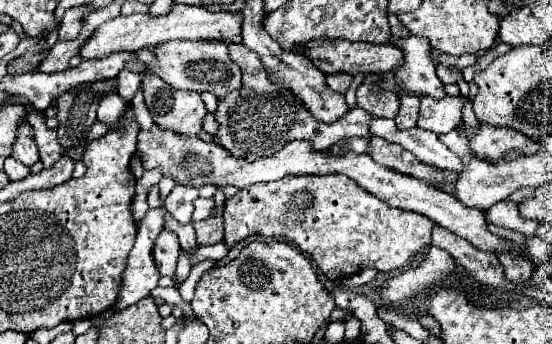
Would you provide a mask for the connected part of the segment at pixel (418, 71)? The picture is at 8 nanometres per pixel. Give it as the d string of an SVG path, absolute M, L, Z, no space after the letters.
M409 36L407 40L395 38L393 44L401 44L405 52L405 68L397 70L395 80L401 88L417 92L417 96L431 96L435 100L445 98L445 86L433 70L429 60L429 40L421 36Z

